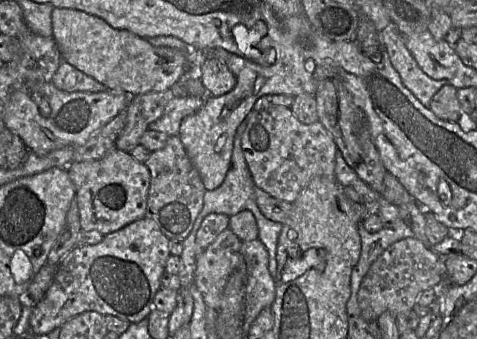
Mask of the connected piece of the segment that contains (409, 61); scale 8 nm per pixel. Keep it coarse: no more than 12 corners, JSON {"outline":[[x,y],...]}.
{"outline":[[392,22],[380,40],[403,85],[422,105],[448,81],[421,70]]}

